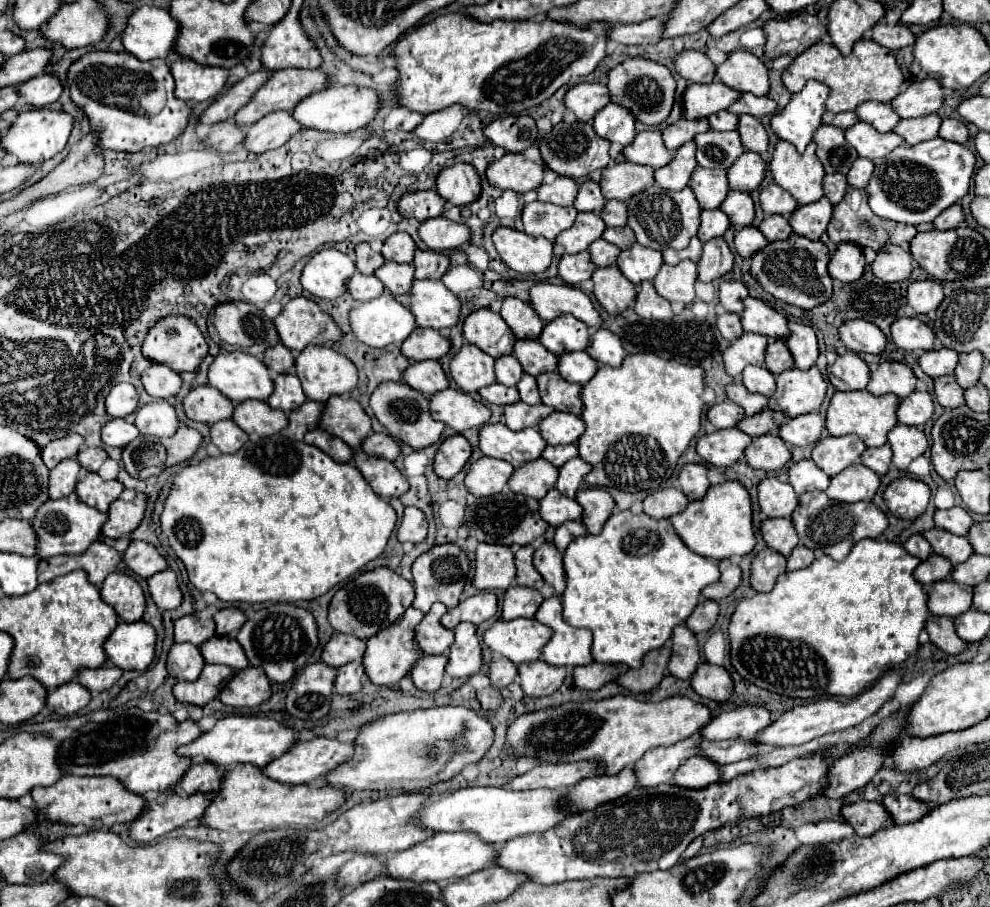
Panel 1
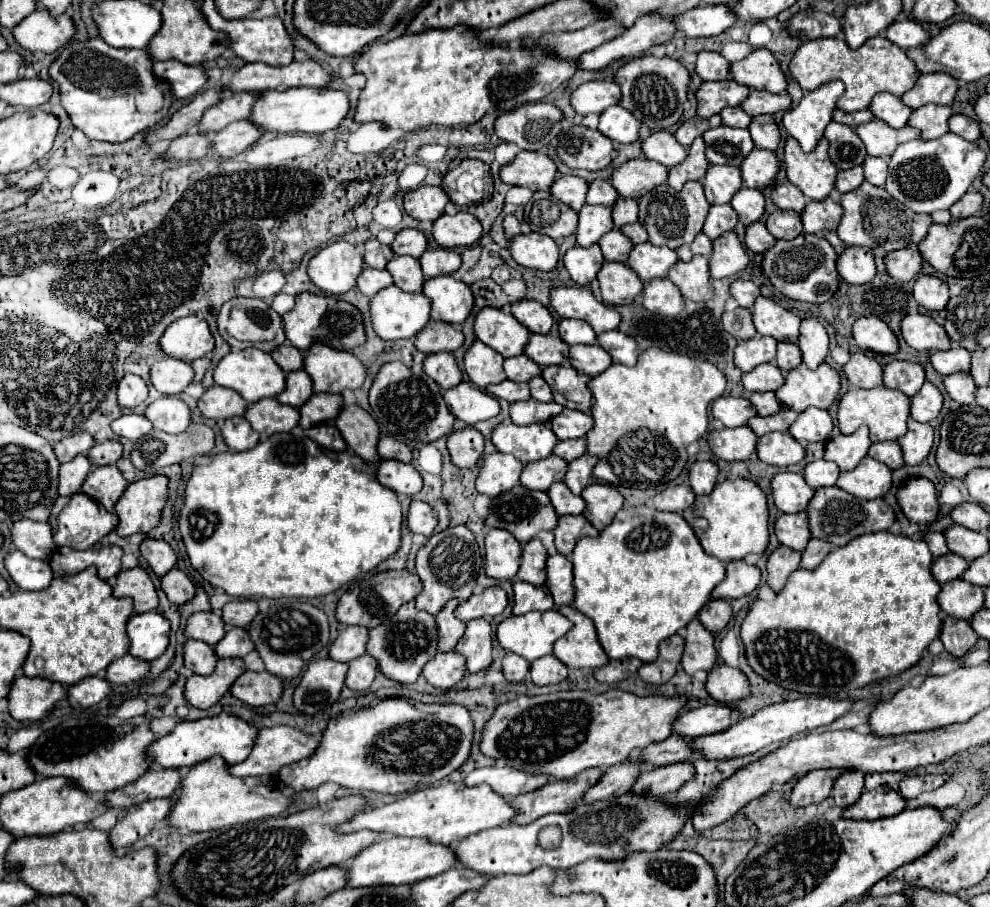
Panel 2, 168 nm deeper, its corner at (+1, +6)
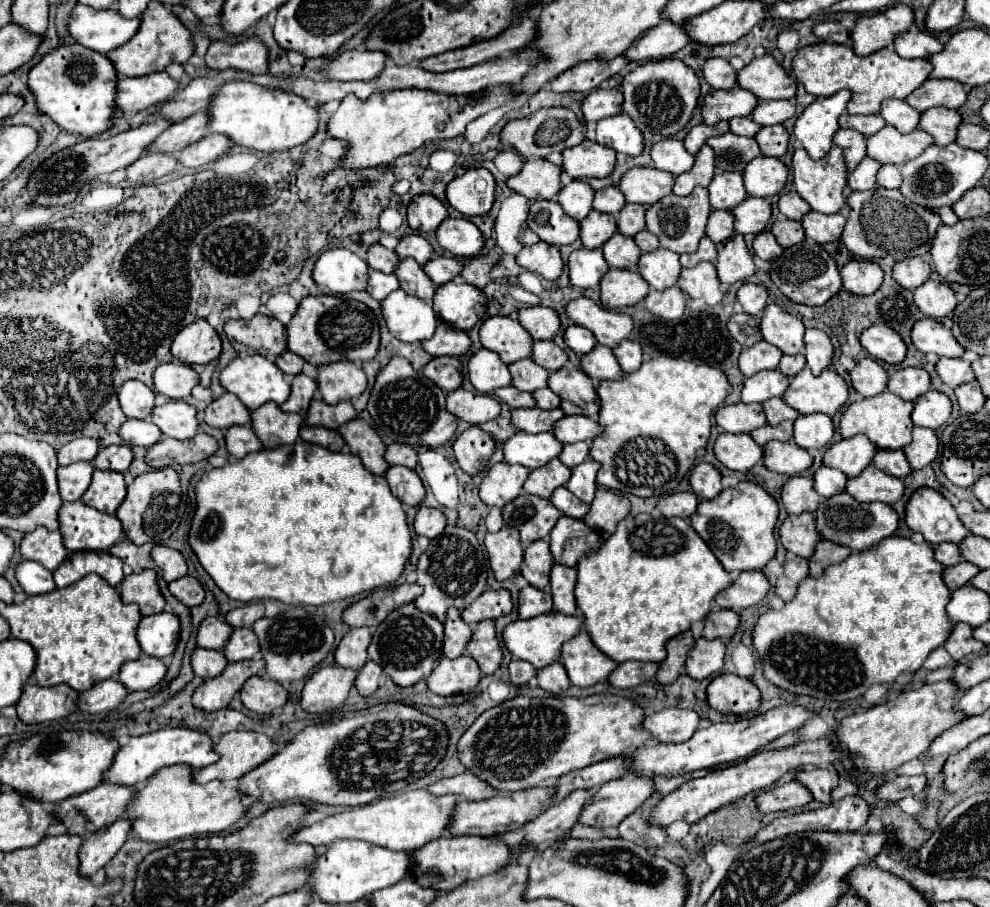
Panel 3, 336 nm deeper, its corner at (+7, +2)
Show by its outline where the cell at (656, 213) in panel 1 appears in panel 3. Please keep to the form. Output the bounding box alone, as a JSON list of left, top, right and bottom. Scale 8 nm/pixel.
[646,186,710,254]

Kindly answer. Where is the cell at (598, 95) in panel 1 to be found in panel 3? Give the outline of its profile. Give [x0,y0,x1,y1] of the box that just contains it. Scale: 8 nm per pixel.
[582,88,622,120]

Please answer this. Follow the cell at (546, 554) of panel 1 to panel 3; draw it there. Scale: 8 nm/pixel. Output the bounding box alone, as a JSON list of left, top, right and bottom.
[550,564,576,614]

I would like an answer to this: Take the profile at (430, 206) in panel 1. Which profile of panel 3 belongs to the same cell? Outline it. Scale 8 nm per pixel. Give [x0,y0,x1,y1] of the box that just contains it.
[408,194,446,232]

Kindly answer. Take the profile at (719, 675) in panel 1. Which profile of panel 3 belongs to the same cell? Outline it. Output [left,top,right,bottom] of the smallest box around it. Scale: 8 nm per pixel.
[708,674,760,714]

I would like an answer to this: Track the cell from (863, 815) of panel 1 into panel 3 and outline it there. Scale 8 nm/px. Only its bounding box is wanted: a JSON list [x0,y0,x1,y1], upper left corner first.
[794,768,840,804]

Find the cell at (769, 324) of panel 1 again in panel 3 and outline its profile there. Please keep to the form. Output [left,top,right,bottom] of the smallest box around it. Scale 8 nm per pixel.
[760,304,804,354]

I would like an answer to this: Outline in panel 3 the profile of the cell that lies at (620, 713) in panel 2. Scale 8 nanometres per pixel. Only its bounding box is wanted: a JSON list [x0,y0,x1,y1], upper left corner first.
[458,694,650,792]

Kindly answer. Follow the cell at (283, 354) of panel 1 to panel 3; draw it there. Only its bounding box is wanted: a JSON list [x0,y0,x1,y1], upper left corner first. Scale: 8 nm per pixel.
[276,350,304,376]

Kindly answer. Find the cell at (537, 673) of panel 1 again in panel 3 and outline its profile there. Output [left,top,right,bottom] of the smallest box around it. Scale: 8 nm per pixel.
[536,662,570,694]

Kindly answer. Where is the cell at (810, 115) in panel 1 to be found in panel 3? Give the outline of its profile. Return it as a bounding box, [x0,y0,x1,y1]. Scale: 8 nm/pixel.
[794,90,850,158]

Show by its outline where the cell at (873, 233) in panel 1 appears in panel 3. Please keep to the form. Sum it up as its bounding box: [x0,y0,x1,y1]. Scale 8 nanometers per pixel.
[840,188,942,260]

